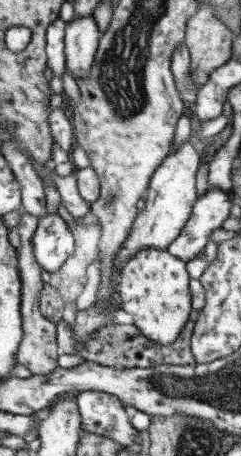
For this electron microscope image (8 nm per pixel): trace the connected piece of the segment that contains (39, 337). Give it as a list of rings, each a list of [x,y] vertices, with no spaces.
[[[21,208],[23,215],[21,215],[21,221],[19,221],[19,234],[21,246],[18,249],[20,253],[20,273],[22,273],[22,323],[23,323],[23,341],[19,346],[18,351],[18,363],[28,368],[32,375],[49,375],[54,373],[59,367],[59,355],[61,353],[58,348],[58,330],[56,324],[47,320],[42,315],[40,308],[41,293],[44,287],[43,279],[41,279],[41,265],[38,263],[36,256],[34,255],[33,237],[39,227],[39,217],[31,215],[27,209]]]

